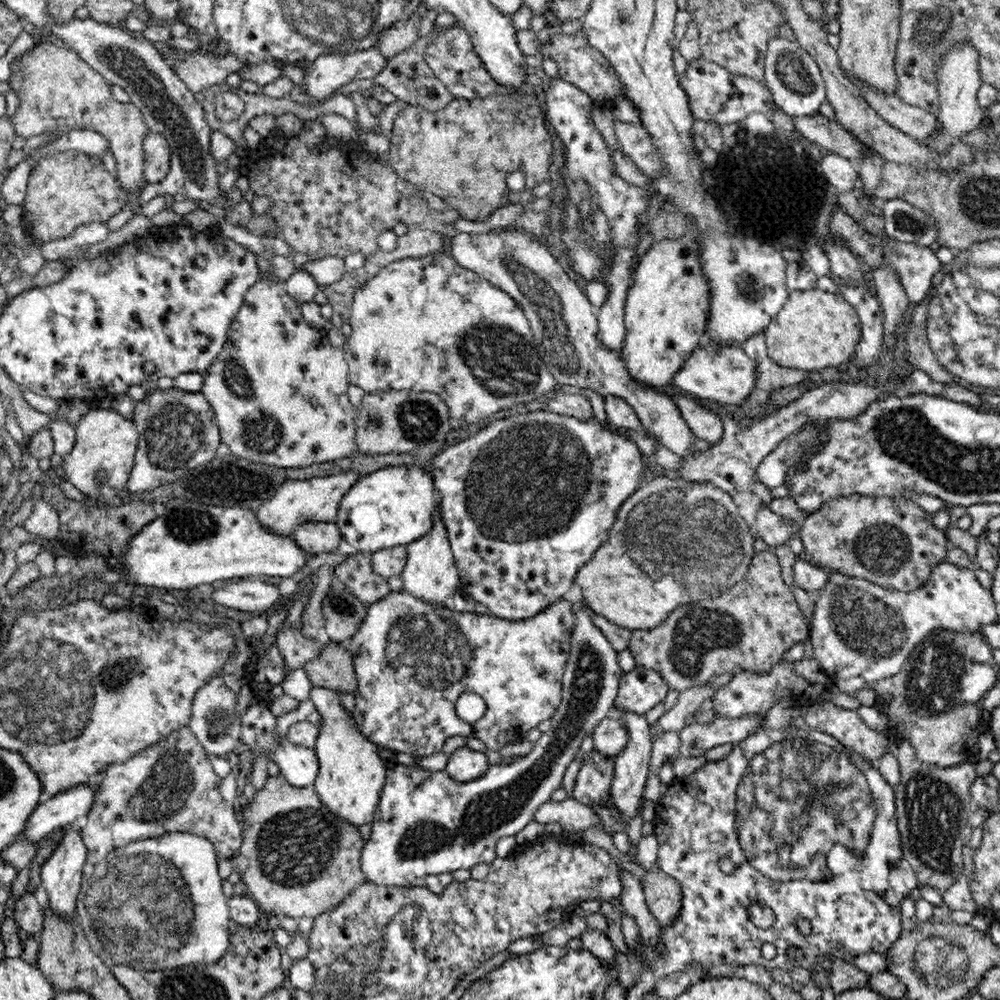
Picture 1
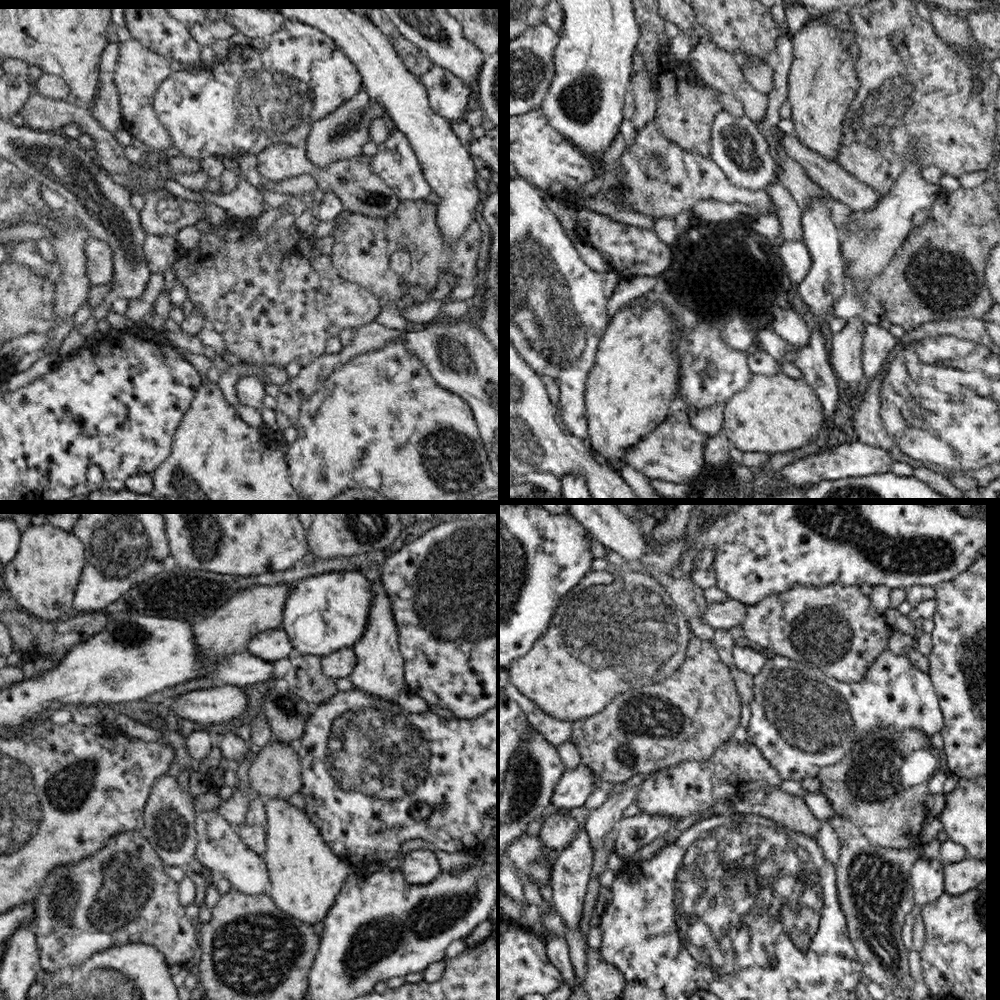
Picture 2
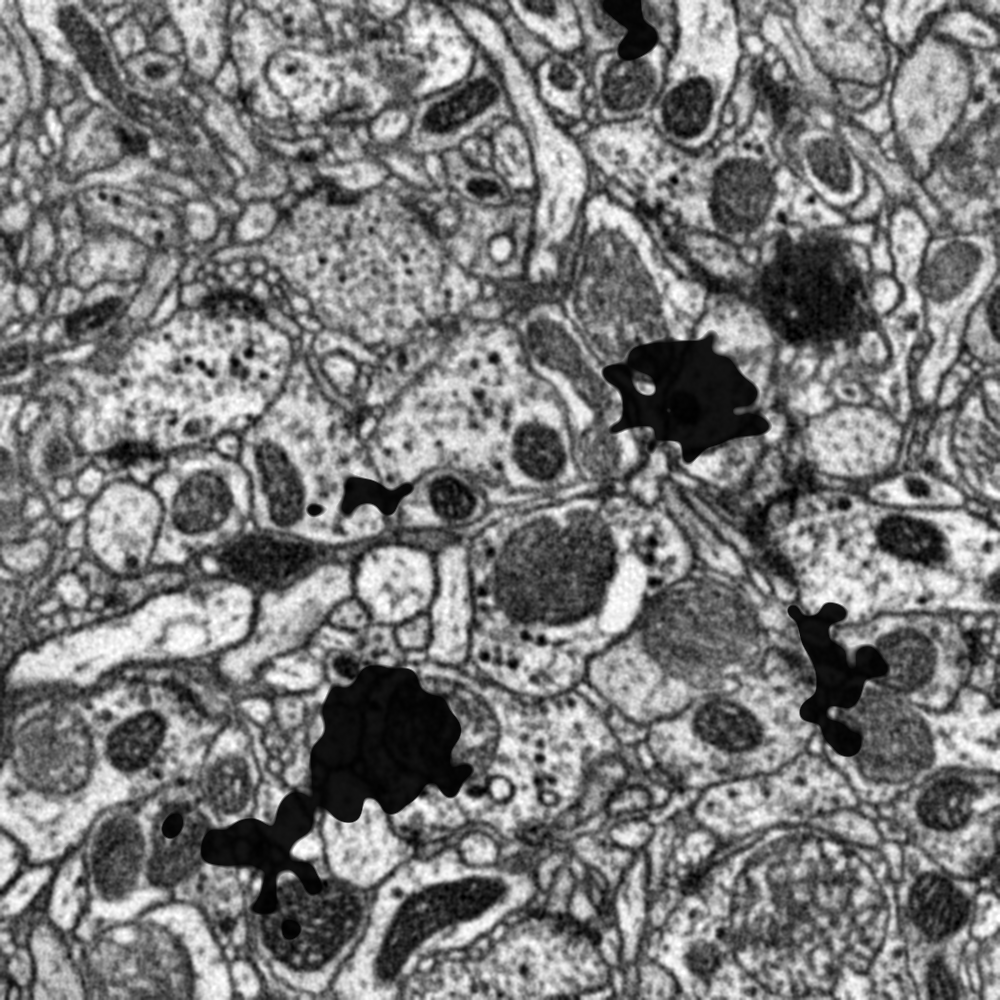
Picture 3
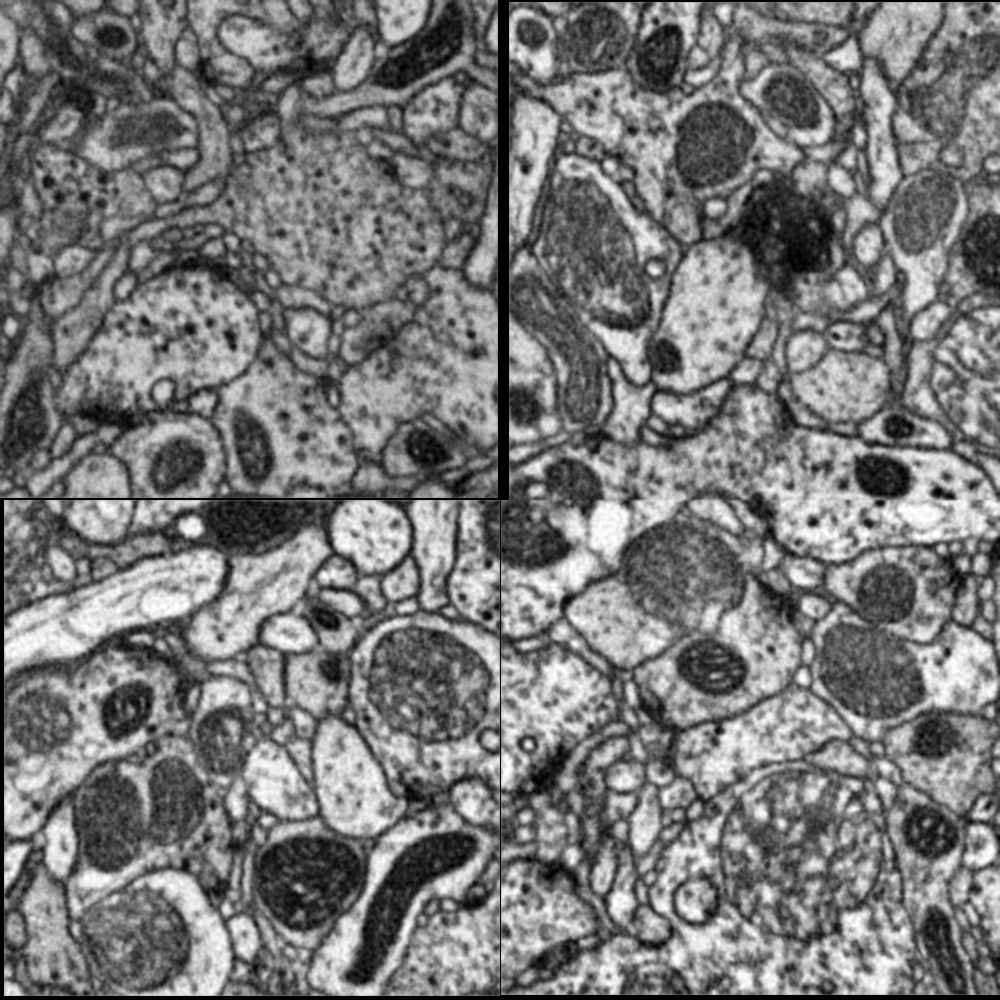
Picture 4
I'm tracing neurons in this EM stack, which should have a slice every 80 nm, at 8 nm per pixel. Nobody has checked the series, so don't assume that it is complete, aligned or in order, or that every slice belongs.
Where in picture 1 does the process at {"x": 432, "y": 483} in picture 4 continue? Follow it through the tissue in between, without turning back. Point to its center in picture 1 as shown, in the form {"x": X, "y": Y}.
{"x": 431, "y": 575}

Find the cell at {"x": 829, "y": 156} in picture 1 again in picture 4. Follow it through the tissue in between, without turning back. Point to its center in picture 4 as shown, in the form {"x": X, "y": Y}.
{"x": 869, "y": 246}

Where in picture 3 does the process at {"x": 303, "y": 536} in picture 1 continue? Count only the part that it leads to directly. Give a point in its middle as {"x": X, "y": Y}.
{"x": 351, "y": 616}

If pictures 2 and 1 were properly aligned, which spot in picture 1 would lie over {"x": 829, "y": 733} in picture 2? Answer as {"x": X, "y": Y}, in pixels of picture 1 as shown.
{"x": 890, "y": 648}

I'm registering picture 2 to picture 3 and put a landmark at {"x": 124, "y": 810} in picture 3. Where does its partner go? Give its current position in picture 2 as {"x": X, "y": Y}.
{"x": 68, "y": 858}

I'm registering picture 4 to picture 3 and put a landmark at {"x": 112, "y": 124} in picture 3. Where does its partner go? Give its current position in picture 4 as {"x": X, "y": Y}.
{"x": 71, "y": 91}

